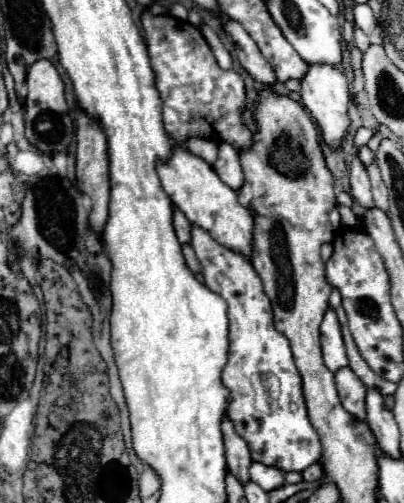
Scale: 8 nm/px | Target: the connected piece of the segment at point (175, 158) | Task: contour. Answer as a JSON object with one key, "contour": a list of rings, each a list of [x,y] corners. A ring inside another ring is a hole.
{"contour":[[[174,148],[168,162],[156,164],[160,182],[164,192],[172,198],[174,206],[196,226],[206,230],[218,244],[252,258],[252,242],[254,242],[254,218],[248,208],[238,202],[238,194],[228,188],[218,174],[206,164],[202,158],[190,154],[186,148]]]}

